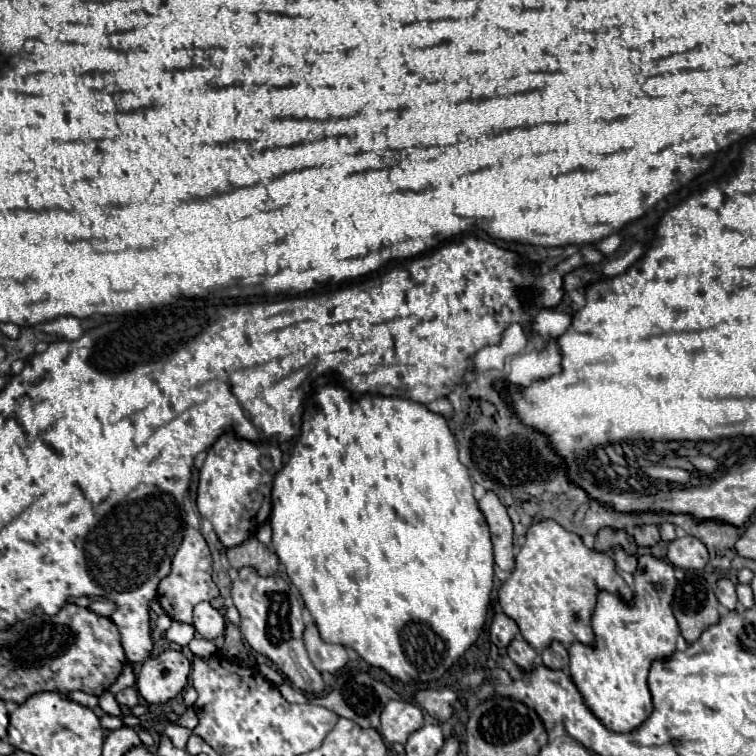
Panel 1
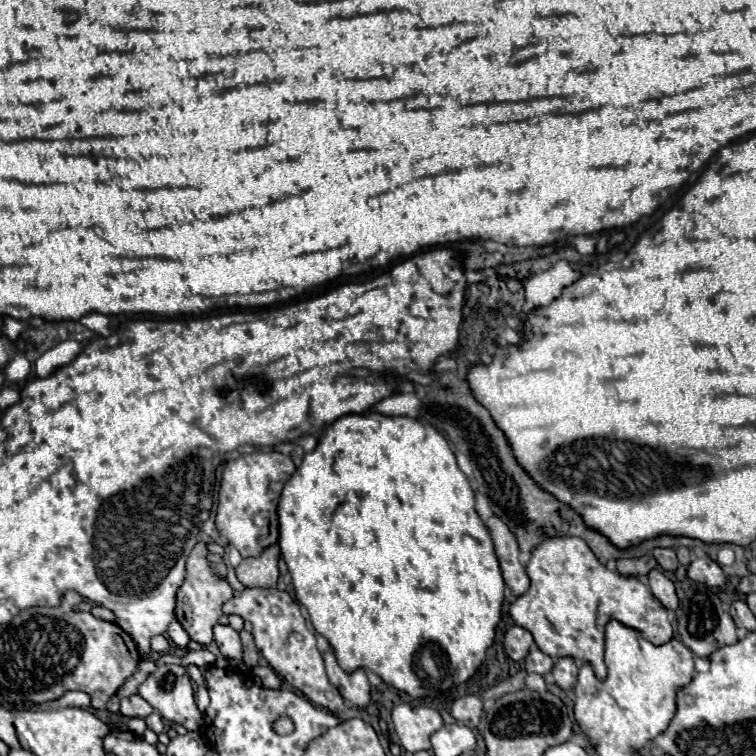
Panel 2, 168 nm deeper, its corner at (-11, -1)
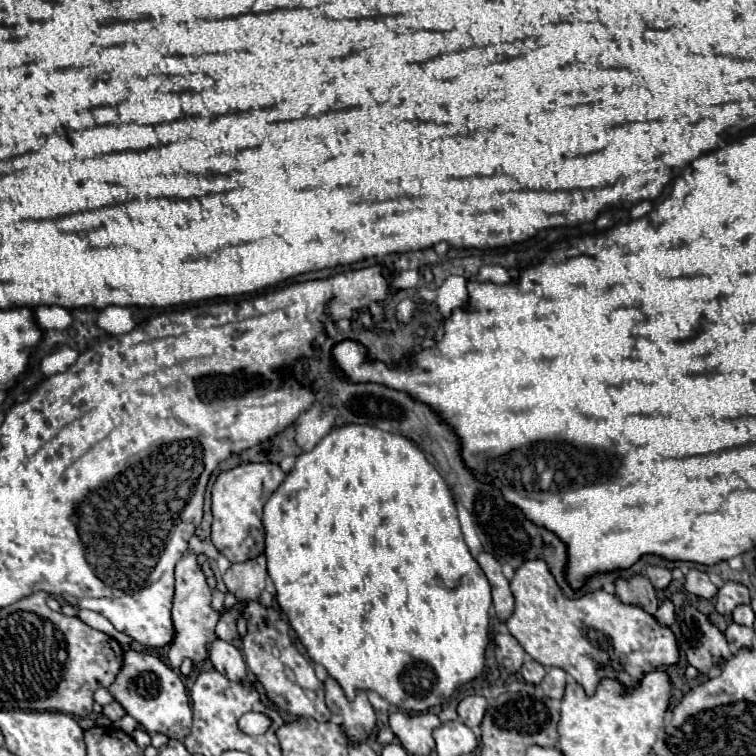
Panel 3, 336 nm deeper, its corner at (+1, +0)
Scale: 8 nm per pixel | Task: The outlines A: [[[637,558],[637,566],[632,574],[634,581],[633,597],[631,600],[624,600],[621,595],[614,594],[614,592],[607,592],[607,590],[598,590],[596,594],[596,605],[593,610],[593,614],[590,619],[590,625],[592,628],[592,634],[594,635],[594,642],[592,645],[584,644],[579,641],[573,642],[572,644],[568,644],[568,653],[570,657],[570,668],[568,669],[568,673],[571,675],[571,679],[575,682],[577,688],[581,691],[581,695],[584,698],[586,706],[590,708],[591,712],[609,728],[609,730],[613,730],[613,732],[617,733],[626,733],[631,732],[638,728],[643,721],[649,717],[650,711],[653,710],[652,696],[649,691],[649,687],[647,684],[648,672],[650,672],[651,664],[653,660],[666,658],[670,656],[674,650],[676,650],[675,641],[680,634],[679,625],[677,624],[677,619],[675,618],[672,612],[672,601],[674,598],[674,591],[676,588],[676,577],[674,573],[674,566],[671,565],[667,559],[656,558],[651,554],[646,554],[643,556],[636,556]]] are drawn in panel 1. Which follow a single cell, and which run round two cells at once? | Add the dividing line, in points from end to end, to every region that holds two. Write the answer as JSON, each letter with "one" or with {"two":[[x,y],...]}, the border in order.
{"A":"one"}

